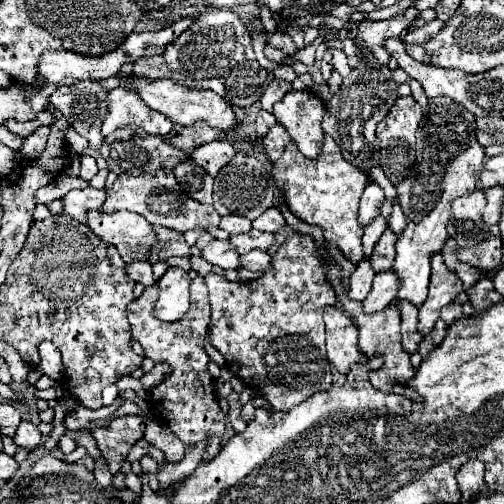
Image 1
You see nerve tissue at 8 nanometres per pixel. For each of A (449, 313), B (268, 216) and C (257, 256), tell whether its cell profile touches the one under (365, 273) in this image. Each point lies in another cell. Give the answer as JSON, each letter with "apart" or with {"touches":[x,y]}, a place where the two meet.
{"A":"apart","B":"apart","C":"apart"}

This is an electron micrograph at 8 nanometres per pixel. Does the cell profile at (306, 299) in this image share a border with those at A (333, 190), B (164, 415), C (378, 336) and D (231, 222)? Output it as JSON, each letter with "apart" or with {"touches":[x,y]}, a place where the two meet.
{"A":{"touches":[341,251]},"B":{"touches":[209,301]},"C":{"touches":[328,279]},"D":"apart"}

